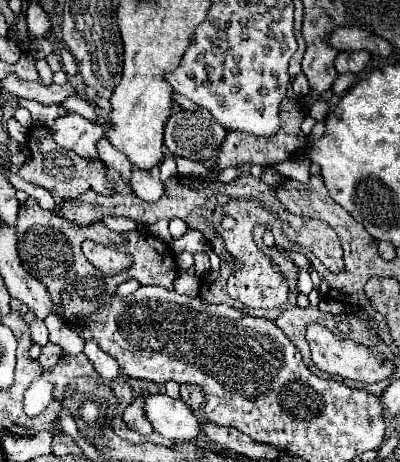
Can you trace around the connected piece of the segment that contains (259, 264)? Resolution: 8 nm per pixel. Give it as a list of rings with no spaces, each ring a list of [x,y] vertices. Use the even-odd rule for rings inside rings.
[[[230,200],[223,206],[218,206],[213,210],[213,226],[217,226],[217,232],[221,234],[225,248],[229,252],[229,256],[233,258],[235,272],[231,272],[231,276],[227,278],[227,292],[231,298],[239,300],[241,304],[249,306],[249,308],[281,308],[287,304],[287,284],[283,280],[283,274],[271,264],[271,260],[255,246],[253,240],[252,229],[258,225],[270,225],[273,236],[277,238],[277,244],[287,248],[287,240],[281,234],[281,222],[278,217],[267,209],[261,207],[258,202],[252,200]],[[229,214],[237,220],[236,226],[231,230],[225,230],[221,226],[221,219],[224,215]]]

